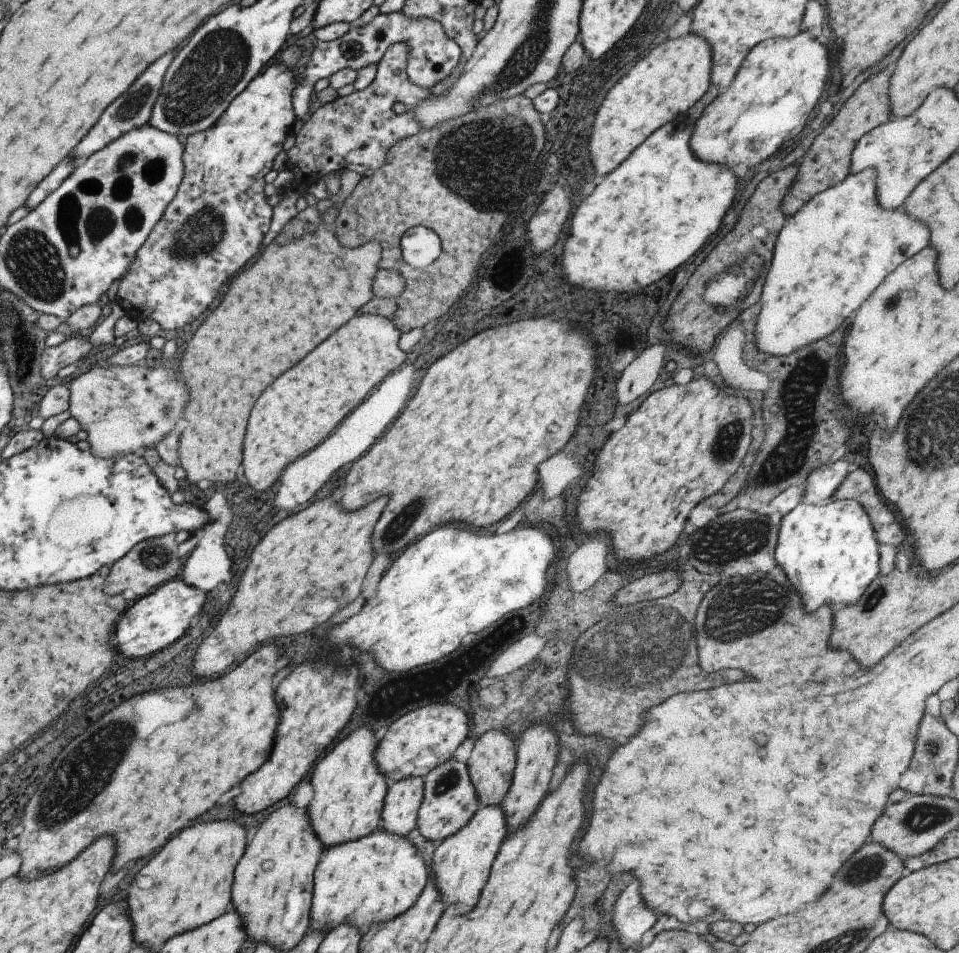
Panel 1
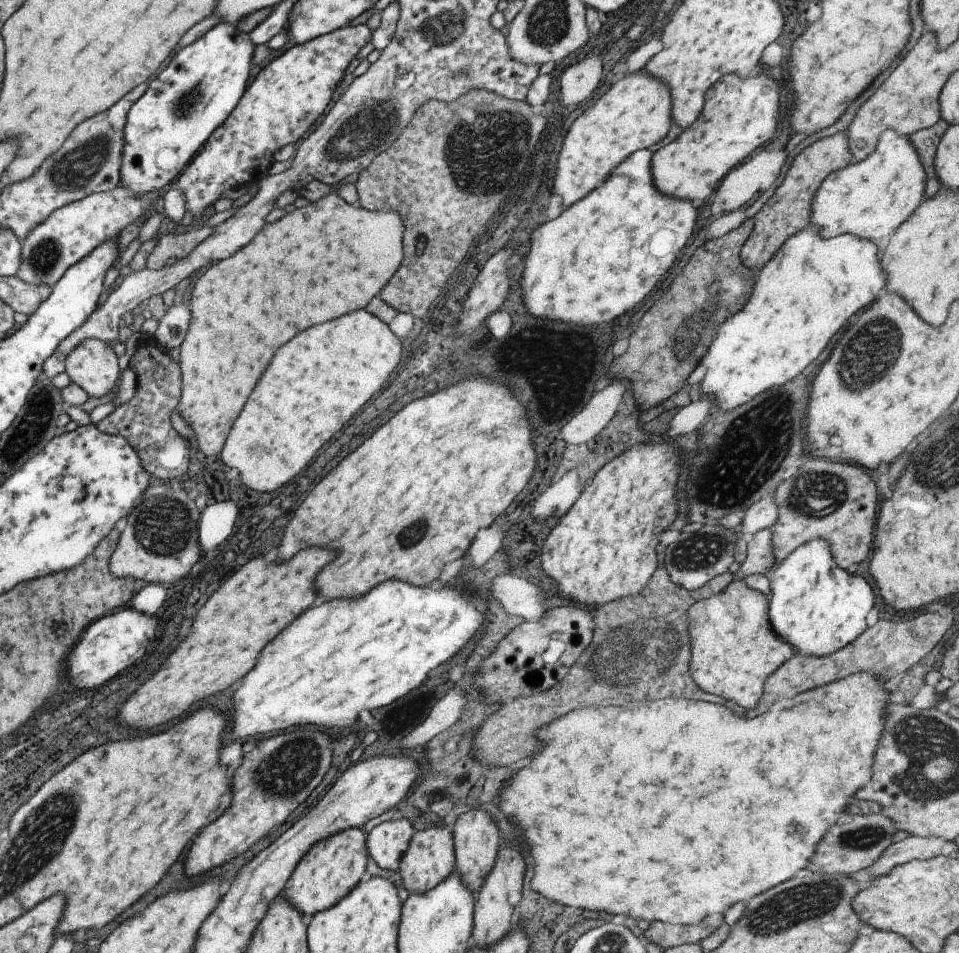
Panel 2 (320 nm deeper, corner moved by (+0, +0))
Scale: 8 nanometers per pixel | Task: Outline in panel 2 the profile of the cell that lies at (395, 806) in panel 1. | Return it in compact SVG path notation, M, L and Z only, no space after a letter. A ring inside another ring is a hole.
M407 819L382 822L366 836L367 854L381 870L395 872L413 833L414 828Z

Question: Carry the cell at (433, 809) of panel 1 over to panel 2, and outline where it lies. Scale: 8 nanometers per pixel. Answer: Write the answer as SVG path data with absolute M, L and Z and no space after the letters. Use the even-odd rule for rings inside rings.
M431 827L412 834L410 844L400 858L398 873L400 883L409 895L420 895L454 872L454 850L450 828Z

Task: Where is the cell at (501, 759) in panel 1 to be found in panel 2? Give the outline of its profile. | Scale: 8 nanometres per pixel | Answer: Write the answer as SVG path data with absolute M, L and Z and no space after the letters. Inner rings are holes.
M473 809L459 815L450 828L454 850L454 870L460 876L461 884L473 894L474 899L495 862L499 846L499 832L489 815L486 811Z

